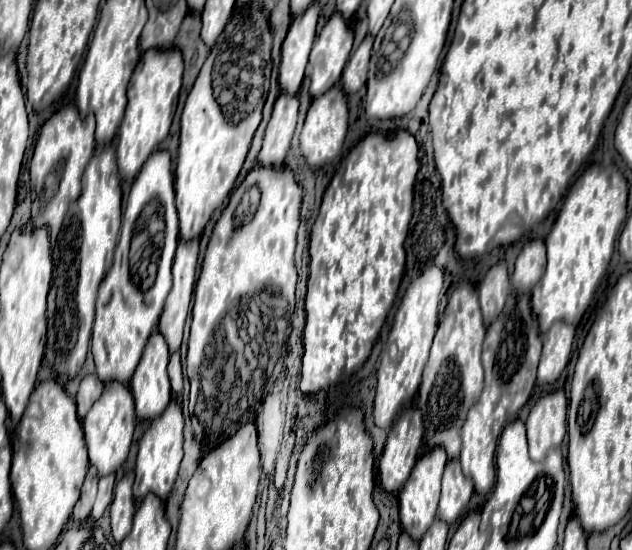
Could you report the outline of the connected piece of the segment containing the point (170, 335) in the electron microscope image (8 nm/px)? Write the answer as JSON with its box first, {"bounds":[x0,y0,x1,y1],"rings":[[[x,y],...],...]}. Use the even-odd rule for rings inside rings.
{"bounds":[159,241,199,351],"rings":[[[181,241],[173,259],[173,287],[169,291],[163,315],[159,319],[159,331],[169,343],[169,351],[181,347],[185,317],[191,309],[193,289],[195,289],[195,269],[197,269],[199,241]]]}

